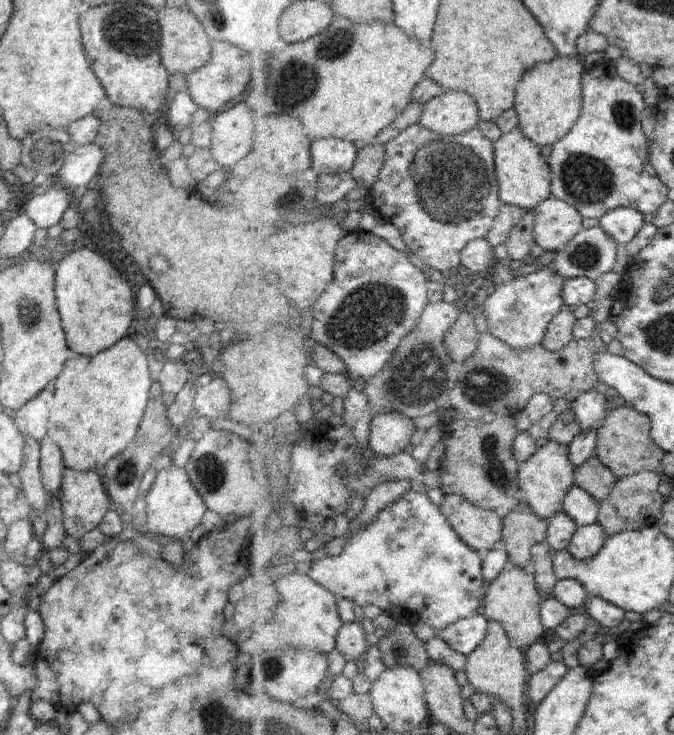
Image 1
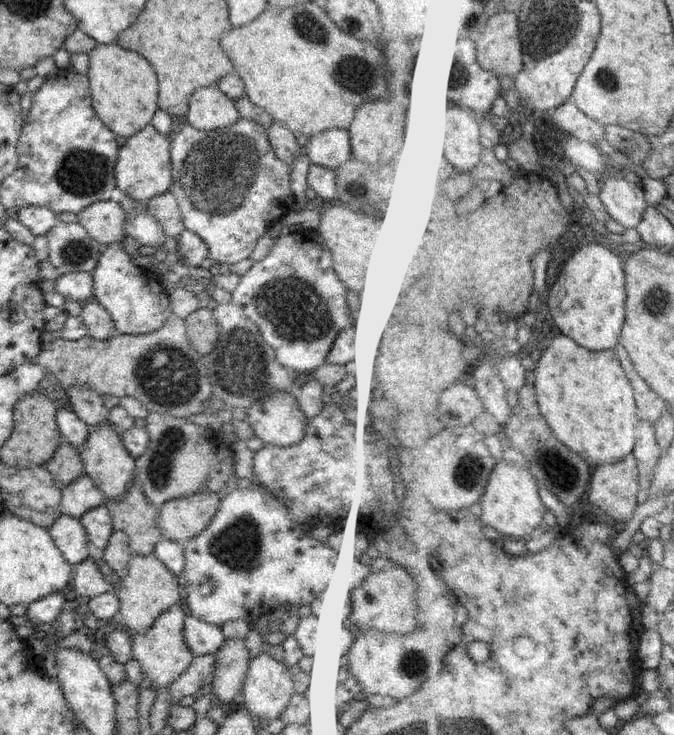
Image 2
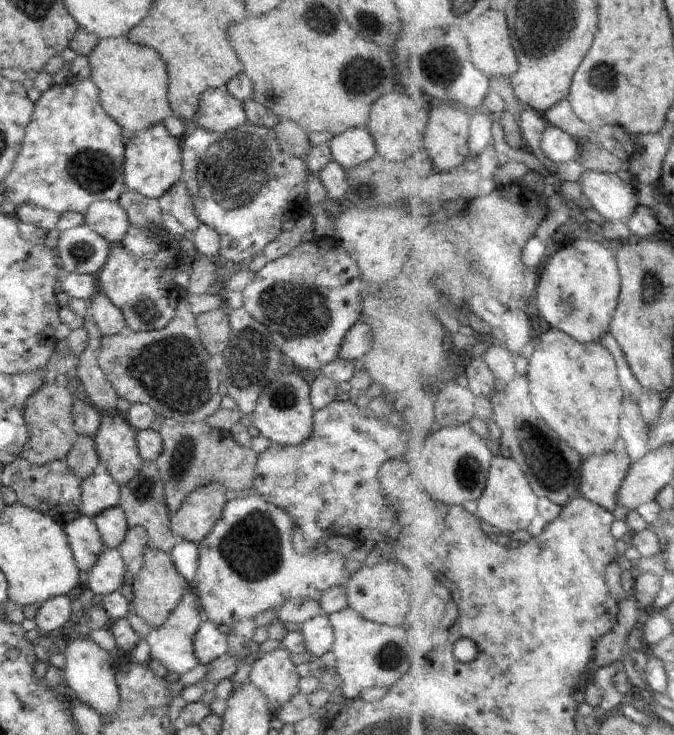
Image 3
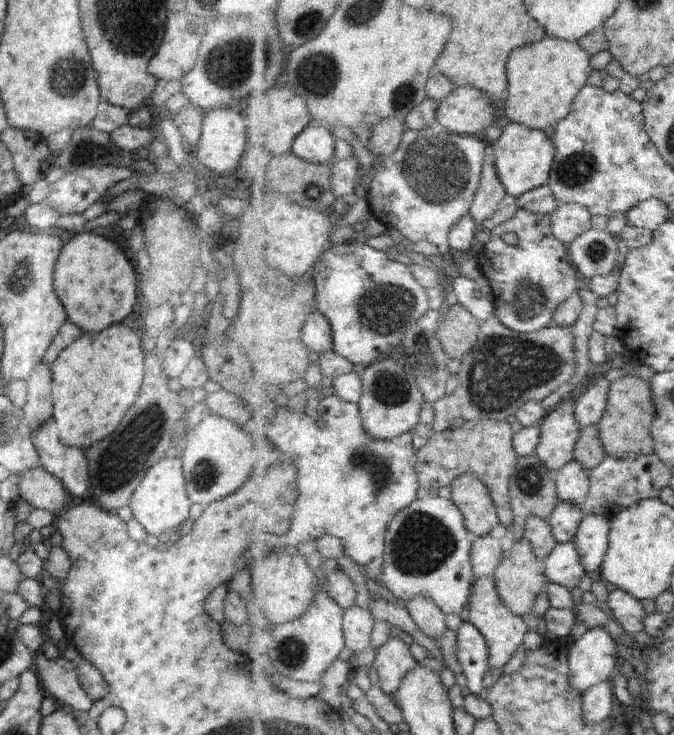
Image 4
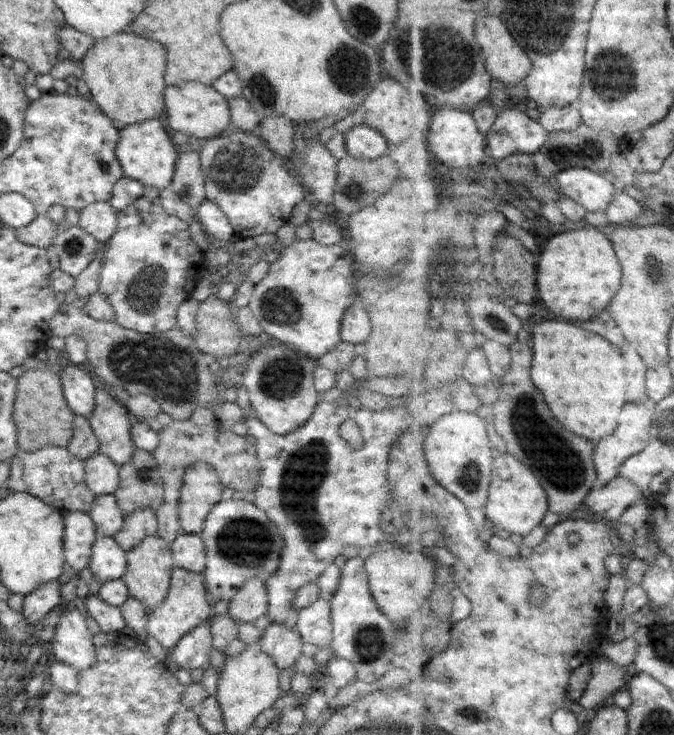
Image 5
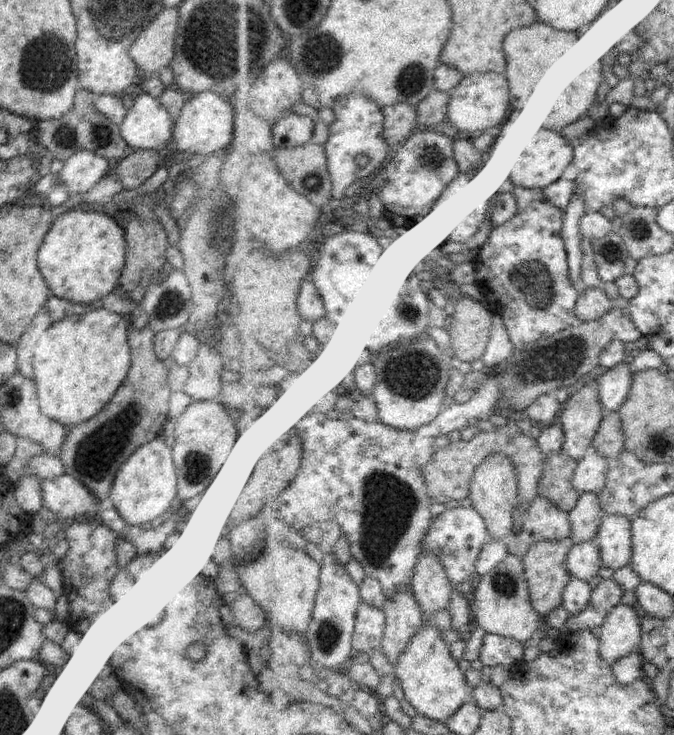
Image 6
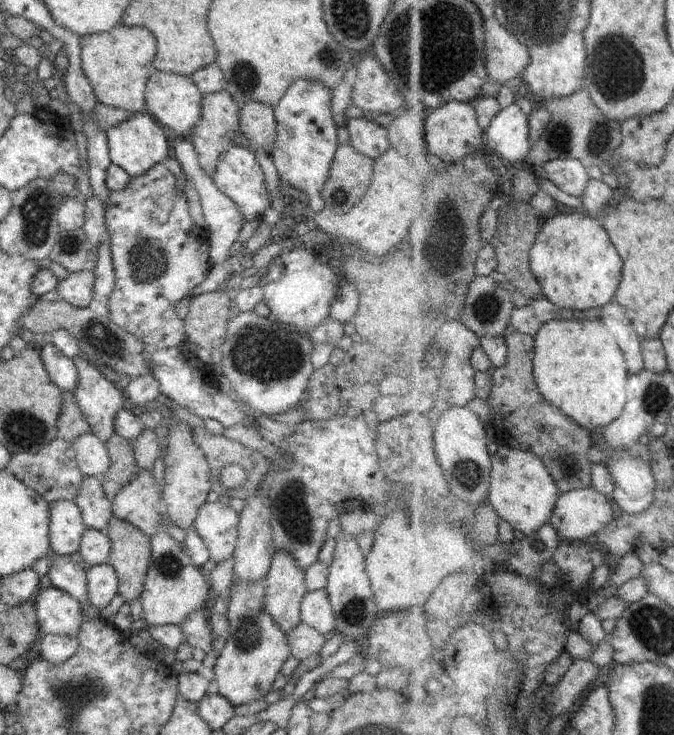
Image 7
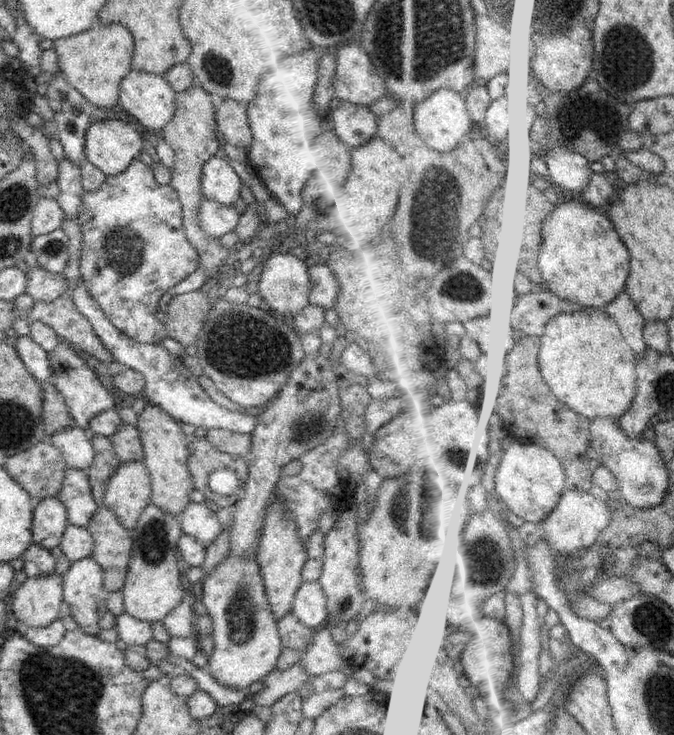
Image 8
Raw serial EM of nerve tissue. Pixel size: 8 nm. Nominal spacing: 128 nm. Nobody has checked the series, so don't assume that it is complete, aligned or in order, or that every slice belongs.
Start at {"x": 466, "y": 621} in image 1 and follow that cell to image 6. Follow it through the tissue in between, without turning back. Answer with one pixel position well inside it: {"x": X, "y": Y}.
{"x": 496, "y": 650}

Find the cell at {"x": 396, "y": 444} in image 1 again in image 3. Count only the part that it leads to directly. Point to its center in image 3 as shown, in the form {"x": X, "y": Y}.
{"x": 283, "y": 413}

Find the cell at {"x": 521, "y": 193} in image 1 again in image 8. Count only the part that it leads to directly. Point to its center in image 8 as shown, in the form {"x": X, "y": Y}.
{"x": 111, "y": 146}

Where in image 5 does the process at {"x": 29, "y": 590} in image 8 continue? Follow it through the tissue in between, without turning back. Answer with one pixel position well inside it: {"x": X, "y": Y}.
{"x": 72, "y": 643}

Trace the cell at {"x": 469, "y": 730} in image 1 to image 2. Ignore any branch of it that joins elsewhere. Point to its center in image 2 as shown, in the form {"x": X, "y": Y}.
{"x": 231, "y": 664}

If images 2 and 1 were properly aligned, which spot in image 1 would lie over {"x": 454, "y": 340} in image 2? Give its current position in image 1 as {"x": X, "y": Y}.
{"x": 231, "y": 338}

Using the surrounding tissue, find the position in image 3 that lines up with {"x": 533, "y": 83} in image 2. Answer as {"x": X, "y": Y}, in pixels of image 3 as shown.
{"x": 524, "y": 81}

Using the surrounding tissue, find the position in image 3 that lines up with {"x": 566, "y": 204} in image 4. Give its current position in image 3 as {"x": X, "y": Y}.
{"x": 107, "y": 204}

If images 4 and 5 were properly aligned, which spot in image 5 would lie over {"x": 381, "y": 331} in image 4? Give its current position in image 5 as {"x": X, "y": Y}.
{"x": 292, "y": 331}

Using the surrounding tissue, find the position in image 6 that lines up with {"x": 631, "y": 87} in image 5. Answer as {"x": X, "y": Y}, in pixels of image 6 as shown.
{"x": 30, "y": 77}

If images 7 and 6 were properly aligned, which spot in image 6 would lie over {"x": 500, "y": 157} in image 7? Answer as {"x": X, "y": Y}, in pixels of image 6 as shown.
{"x": 159, "y": 145}

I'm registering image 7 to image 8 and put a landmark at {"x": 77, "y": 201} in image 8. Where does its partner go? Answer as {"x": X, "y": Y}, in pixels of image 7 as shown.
{"x": 95, "y": 200}

